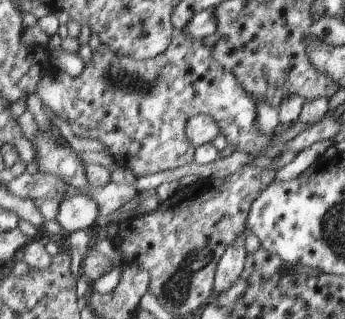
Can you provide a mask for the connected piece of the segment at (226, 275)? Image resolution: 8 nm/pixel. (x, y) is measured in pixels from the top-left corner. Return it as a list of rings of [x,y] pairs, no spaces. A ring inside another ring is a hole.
[[[239,235],[233,245],[227,247],[223,251],[223,255],[219,258],[215,268],[214,280],[212,283],[212,296],[211,298],[217,297],[219,293],[227,291],[241,275],[243,264],[245,263],[245,248],[243,247],[244,235]]]

